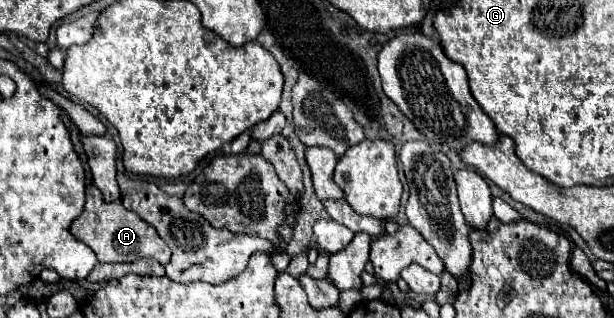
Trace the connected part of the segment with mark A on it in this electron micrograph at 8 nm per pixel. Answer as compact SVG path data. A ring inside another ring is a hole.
M87 186L85 190L85 208L79 218L73 220L69 226L69 232L85 242L97 256L99 262L135 262L139 258L155 258L163 266L171 258L169 246L161 240L155 228L151 228L145 220L141 220L135 212L125 210L119 200L115 202L105 202L97 186Z

